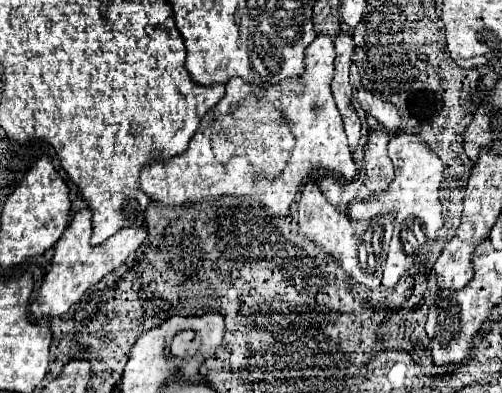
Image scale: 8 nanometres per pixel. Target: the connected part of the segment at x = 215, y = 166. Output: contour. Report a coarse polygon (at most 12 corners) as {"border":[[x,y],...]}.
{"border":[[333,41],[265,89],[233,77],[187,151],[141,169],[165,205],[233,195],[279,219],[355,163]]}

